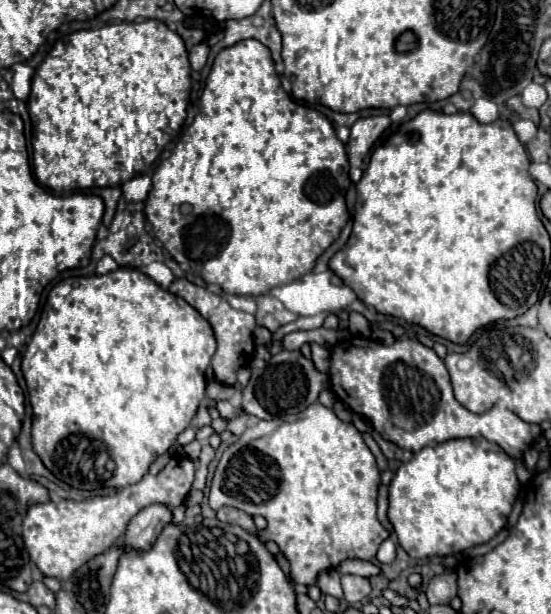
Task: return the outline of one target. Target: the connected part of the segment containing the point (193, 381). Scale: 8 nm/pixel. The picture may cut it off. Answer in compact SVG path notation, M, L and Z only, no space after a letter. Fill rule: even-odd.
M118 268L116 272L102 274L102 276L80 276L80 278L66 278L58 282L42 308L42 316L38 322L38 328L32 336L32 342L28 344L24 356L22 356L22 372L28 386L28 396L32 404L32 444L34 452L40 456L44 466L62 482L66 482L72 488L78 490L100 490L100 488L122 488L140 482L144 474L148 474L150 464L156 460L156 456L168 452L172 444L176 442L178 434L184 432L192 418L196 416L196 410L204 398L206 378L204 372L210 364L210 358L216 352L216 340L212 326L206 318L202 318L188 302L184 302L180 296L162 290L154 280L150 280L144 272L136 268Z

